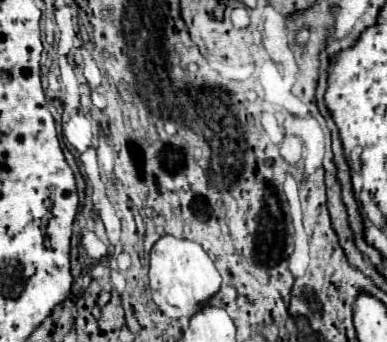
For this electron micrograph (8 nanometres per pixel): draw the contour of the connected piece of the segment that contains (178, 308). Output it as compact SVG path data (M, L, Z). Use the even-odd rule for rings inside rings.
M161 236L155 242L151 250L149 278L151 278L153 302L159 306L159 310L165 316L171 316L171 318L191 316L221 286L221 274L217 272L207 252L191 240L177 240L173 236Z

